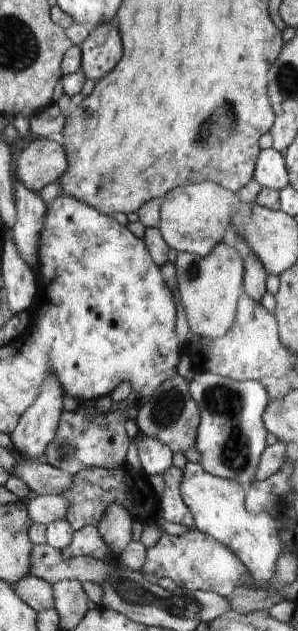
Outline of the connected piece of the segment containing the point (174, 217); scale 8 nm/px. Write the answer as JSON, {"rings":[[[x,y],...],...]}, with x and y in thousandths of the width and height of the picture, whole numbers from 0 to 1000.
{"rings":[[[718,288],[591,296],[544,314],[530,363],[570,395],[691,407],[718,390],[772,377],[775,339],[802,322],[789,303]]]}

